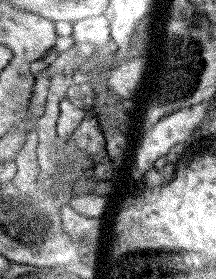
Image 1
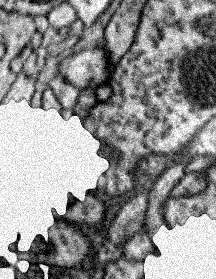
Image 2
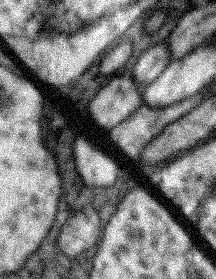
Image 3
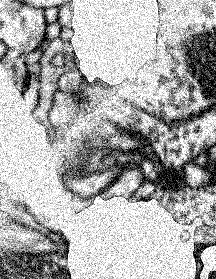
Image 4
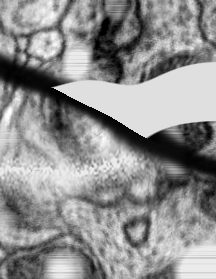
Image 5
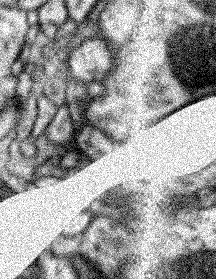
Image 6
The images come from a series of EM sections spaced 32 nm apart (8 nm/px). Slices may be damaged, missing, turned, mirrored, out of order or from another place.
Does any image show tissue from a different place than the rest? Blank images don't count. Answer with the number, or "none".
3

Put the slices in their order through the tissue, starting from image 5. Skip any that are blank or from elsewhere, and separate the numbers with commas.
5, 4, 1, 6, 2

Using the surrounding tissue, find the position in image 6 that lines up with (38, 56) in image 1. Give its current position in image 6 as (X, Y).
(17, 52)

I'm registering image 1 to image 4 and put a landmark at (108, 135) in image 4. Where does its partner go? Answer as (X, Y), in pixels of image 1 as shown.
(107, 167)

